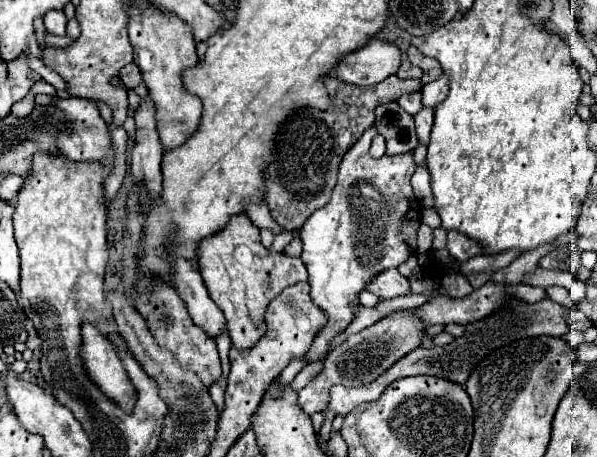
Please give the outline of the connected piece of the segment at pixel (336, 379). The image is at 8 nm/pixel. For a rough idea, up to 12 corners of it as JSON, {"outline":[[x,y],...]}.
{"outline":[[404,311],[328,353],[298,393],[308,415],[328,391],[374,381],[420,345],[426,325]]}

